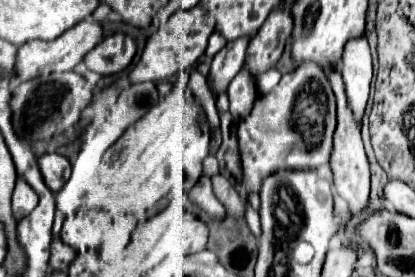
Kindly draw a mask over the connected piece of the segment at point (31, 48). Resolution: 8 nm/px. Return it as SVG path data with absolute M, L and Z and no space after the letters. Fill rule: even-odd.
M92 16L78 22L76 26L72 26L70 30L62 32L62 36L46 42L46 40L32 40L28 44L20 46L20 52L16 56L16 74L22 80L32 80L32 76L40 76L40 74L50 74L50 72L64 72L64 70L74 70L82 58L100 42L102 38L102 24L96 22Z

